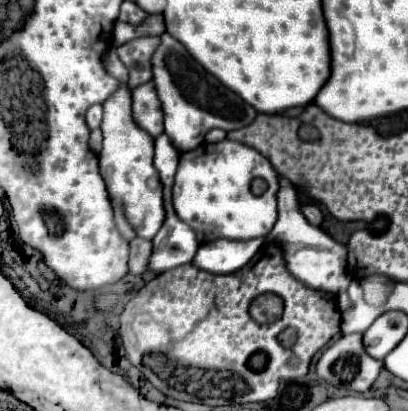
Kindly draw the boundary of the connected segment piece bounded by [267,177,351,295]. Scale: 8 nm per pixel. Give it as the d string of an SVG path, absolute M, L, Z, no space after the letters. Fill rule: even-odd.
M279 177L279 219L267 239L277 241L283 247L287 269L307 287L329 291L333 295L347 291L351 283L351 275L347 273L347 247L331 239L323 229L305 223L305 217L301 211L297 211L297 203L299 195L293 183L289 183L285 177Z

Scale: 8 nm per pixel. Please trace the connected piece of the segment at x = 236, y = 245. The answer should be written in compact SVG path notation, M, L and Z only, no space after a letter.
M265 237L247 241L217 239L207 245L200 245L193 263L209 273L231 273L247 265L251 257L257 253L257 249L263 245L263 241Z

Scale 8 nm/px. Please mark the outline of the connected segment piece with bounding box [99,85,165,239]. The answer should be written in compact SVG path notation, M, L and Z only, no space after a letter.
M121 85L115 97L109 97L103 103L105 115L101 123L103 131L103 149L99 153L101 177L107 183L107 191L113 201L117 201L133 229L143 239L153 239L165 221L163 209L163 185L157 169L153 167L153 137L145 135L131 117L131 91L127 85Z

